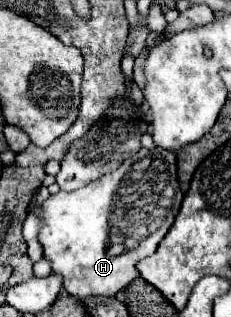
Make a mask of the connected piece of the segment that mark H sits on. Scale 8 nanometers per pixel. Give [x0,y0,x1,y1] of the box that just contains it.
[38,149,184,297]

